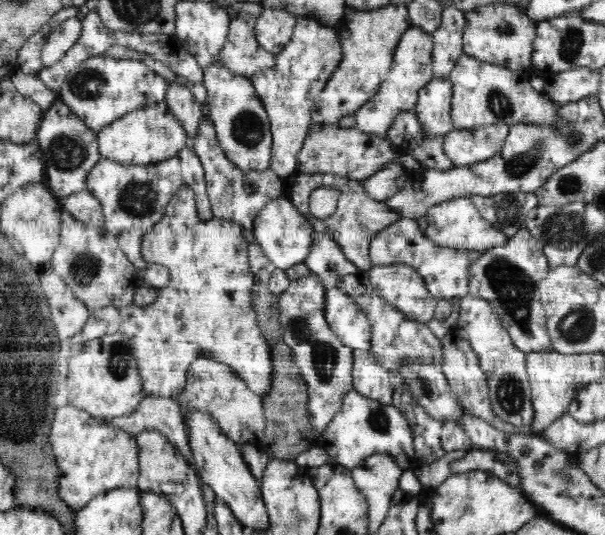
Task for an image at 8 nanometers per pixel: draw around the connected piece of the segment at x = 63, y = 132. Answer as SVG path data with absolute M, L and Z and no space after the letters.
M57 98L46 110L40 120L37 131L37 142L42 152L42 161L45 165L45 182L51 194L61 200L66 196L86 189L88 172L102 158L98 149L98 140L95 131L85 125L69 107Z

